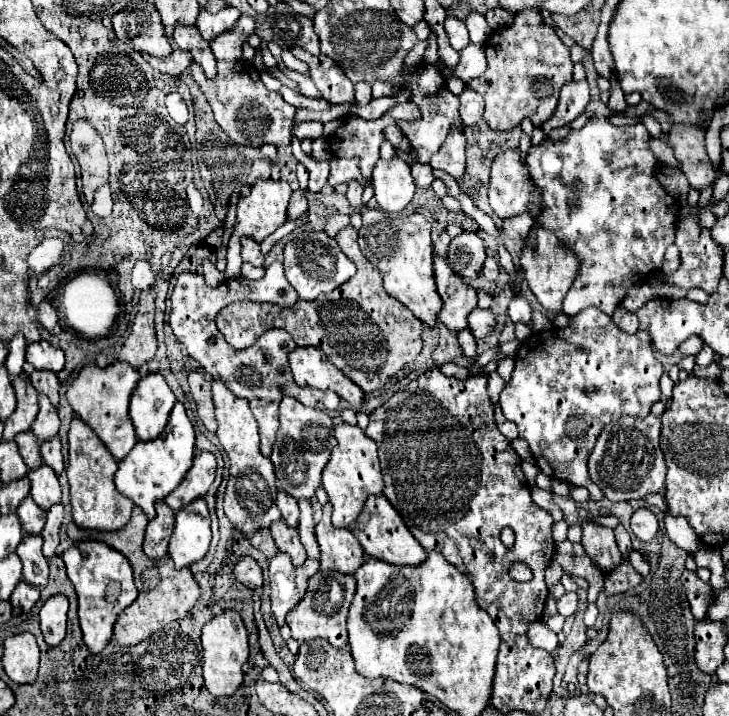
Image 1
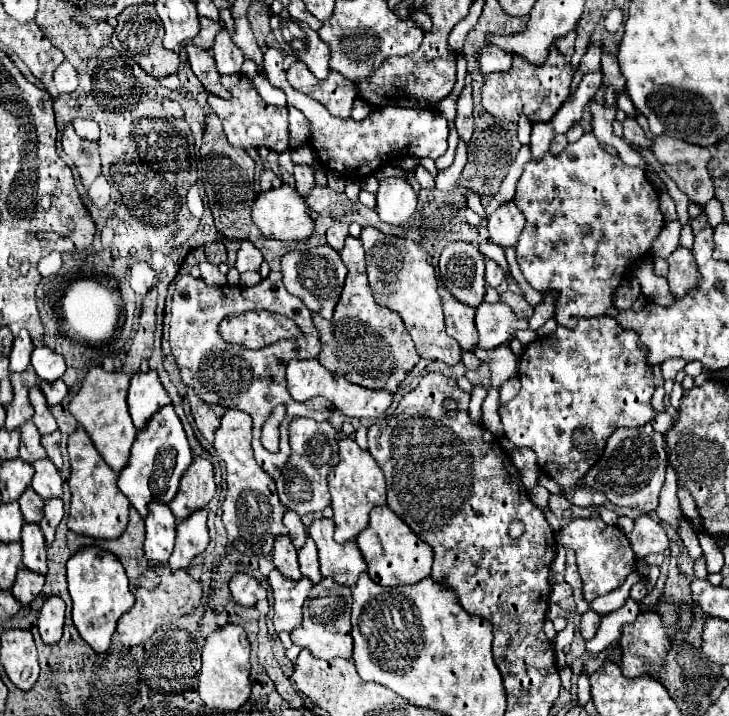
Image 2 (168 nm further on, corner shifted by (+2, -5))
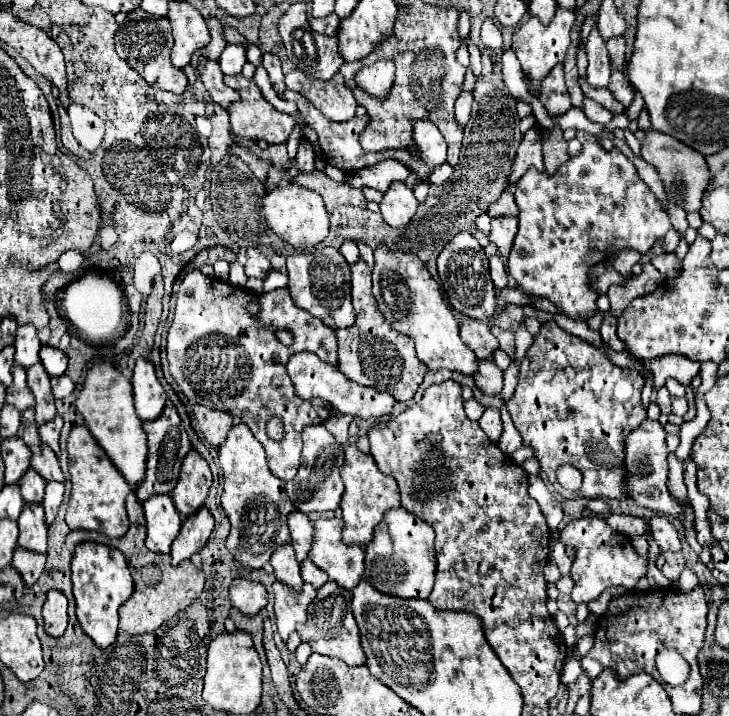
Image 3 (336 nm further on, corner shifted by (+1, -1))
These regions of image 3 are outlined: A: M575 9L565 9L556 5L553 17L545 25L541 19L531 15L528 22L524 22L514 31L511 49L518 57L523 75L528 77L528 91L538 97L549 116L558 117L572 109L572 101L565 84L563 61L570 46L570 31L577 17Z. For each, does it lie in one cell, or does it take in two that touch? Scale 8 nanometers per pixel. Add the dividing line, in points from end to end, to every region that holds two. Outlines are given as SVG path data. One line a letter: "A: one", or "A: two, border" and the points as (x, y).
A: two, border (561, 64), (559, 62), (540, 81), (538, 96)

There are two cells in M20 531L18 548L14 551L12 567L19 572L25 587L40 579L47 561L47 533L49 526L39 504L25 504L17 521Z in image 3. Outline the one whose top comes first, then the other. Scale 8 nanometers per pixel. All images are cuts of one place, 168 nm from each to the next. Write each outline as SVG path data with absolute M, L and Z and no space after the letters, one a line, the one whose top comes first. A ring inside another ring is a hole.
M25 504L17 524L20 531L18 547L36 552L37 555L45 555L49 526L45 521L43 507L39 504Z
M18 547L14 551L12 567L19 572L25 587L30 588L40 579L47 561L46 555L37 555L36 552L25 551Z

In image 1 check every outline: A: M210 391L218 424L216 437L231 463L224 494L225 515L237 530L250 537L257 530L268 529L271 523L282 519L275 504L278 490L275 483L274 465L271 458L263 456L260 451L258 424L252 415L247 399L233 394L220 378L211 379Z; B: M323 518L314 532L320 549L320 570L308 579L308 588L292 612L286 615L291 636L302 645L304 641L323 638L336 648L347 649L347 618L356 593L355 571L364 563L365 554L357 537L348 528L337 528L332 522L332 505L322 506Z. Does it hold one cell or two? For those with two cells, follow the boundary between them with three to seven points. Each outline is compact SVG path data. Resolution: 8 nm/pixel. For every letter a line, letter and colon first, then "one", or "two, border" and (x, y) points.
A: one
B: two, border (319, 570), (340, 570), (353, 575)

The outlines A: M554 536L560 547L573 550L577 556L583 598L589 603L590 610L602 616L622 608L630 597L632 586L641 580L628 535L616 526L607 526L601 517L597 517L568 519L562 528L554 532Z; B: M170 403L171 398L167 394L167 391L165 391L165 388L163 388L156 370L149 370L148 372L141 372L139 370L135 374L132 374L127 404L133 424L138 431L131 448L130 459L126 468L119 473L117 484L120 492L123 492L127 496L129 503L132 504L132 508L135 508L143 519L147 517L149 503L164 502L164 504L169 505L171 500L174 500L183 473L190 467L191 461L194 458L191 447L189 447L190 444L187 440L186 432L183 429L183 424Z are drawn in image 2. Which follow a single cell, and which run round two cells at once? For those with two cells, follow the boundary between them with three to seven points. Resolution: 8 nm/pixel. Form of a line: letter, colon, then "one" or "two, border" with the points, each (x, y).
A: two, border (636, 571), (633, 571), (620, 586), (594, 598), (589, 603)
B: two, border (169, 403), (161, 407), (138, 430)

